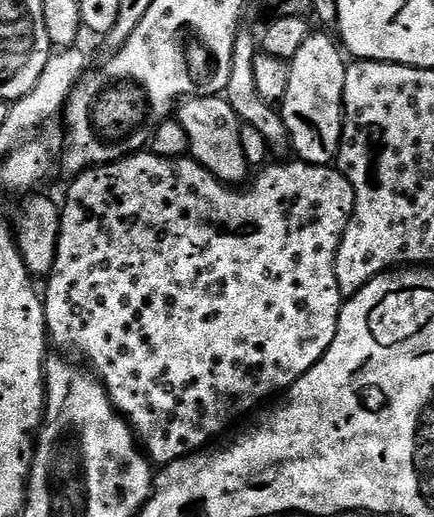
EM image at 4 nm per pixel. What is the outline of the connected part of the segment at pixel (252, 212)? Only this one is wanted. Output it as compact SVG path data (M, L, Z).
M139 152L131 154L129 158L121 158L119 162L109 162L107 166L91 166L83 170L66 190L66 203L63 201L60 206L62 219L56 264L52 264L52 272L45 283L46 294L44 290L48 338L53 345L55 342L62 349L59 351L75 350L87 358L85 361L89 369L101 378L112 404L129 422L135 439L155 467L171 466L176 460L199 453L209 447L213 443L210 441L225 426L232 425L241 414L254 409L257 411L257 406L265 398L273 399L289 390L297 378L304 376L304 372L312 369L326 355L336 336L338 313L342 311L344 301L337 280L333 276L278 278L278 266L282 270L307 270L310 274L317 270L333 271L338 245L354 214L352 184L333 165L314 166L311 162L293 161L283 166L270 164L259 169L258 179L256 174L253 181L241 190L220 182L190 156L161 158L149 152Z

